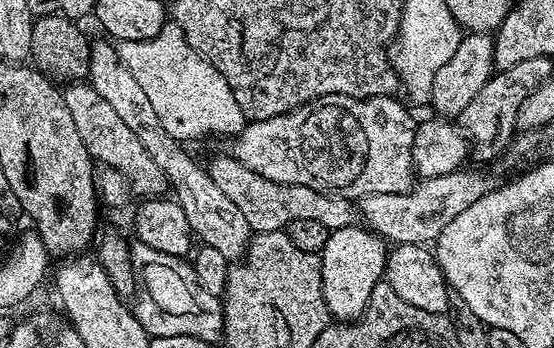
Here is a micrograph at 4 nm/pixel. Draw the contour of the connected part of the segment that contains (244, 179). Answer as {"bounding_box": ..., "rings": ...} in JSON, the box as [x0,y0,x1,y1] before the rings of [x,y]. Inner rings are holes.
{"bounding_box":[206,155,354,234],"rings":[[[230,155],[214,158],[212,162],[207,162],[206,168],[210,179],[214,179],[218,188],[226,194],[226,199],[230,199],[230,203],[236,204],[238,211],[246,215],[246,223],[253,234],[287,230],[294,219],[314,219],[329,231],[353,224],[354,205],[347,197],[333,197],[301,185],[274,183],[250,171],[250,167],[238,163]]]}

